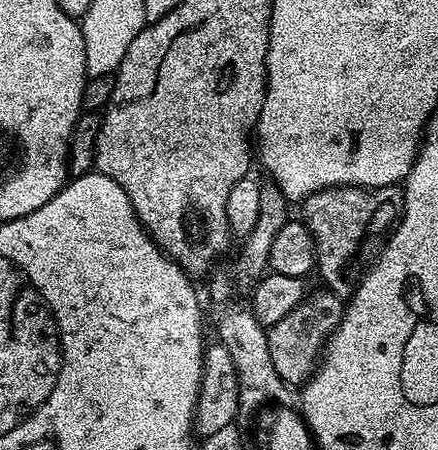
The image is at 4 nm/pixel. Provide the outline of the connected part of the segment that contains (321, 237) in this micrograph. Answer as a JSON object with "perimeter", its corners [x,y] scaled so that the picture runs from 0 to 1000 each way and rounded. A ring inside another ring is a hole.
{"perimeter":[[[895,409],[874,418],[742,418],[687,447],[687,487],[717,531],[724,611],[735,611],[737,633],[783,671],[808,656],[826,620],[826,578],[842,580],[870,560],[890,518],[909,504],[918,431],[920,420]]]}

